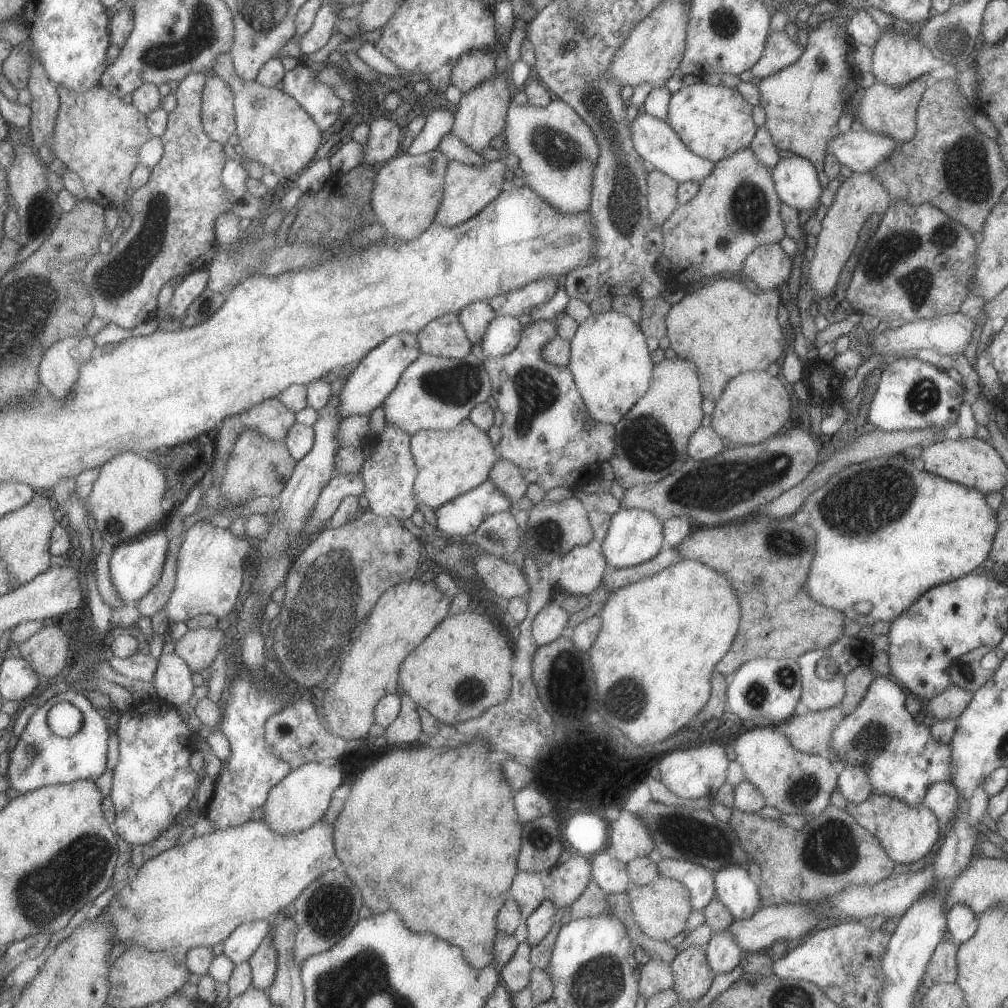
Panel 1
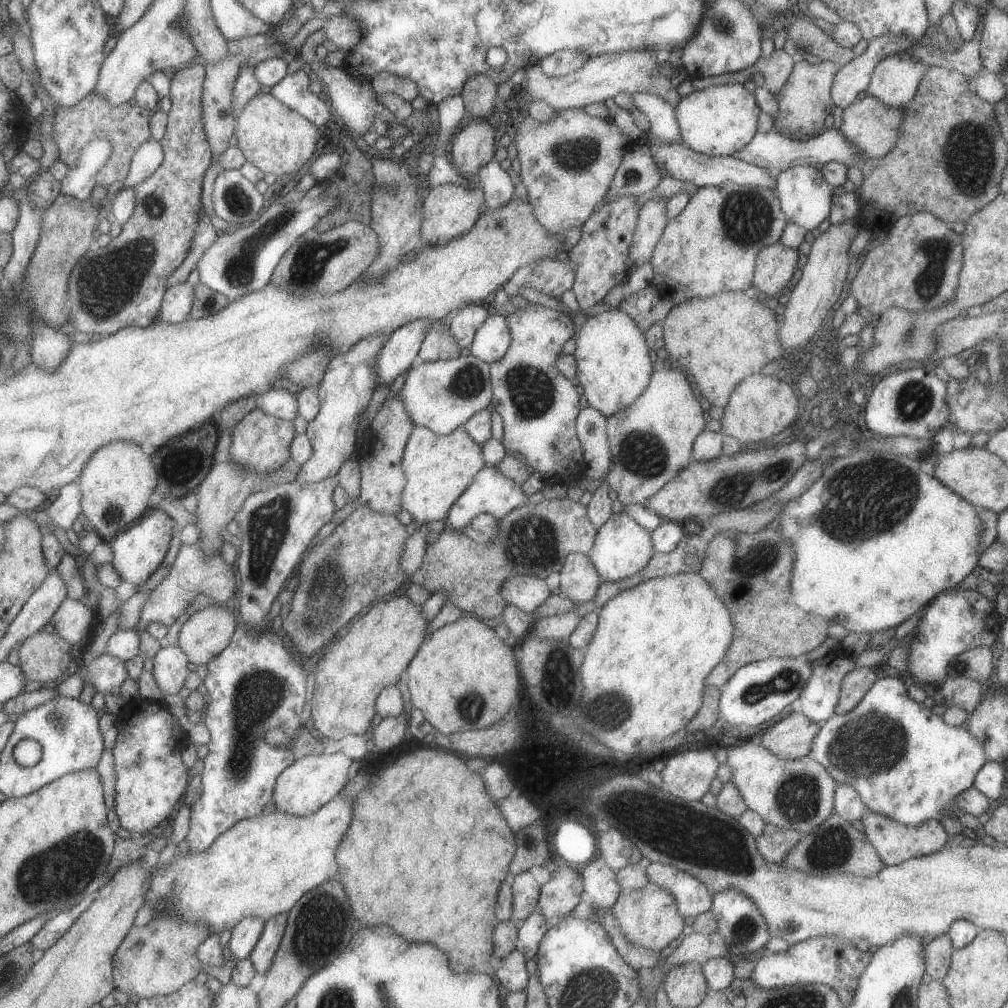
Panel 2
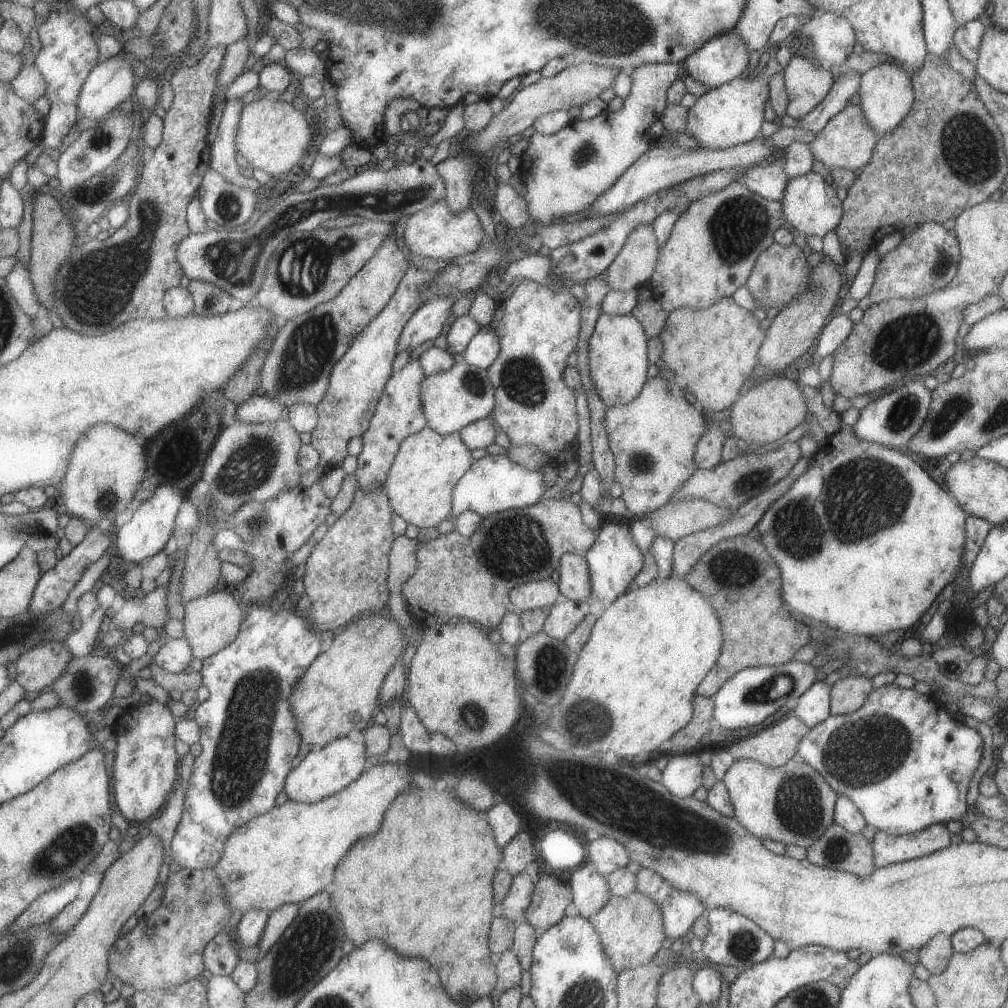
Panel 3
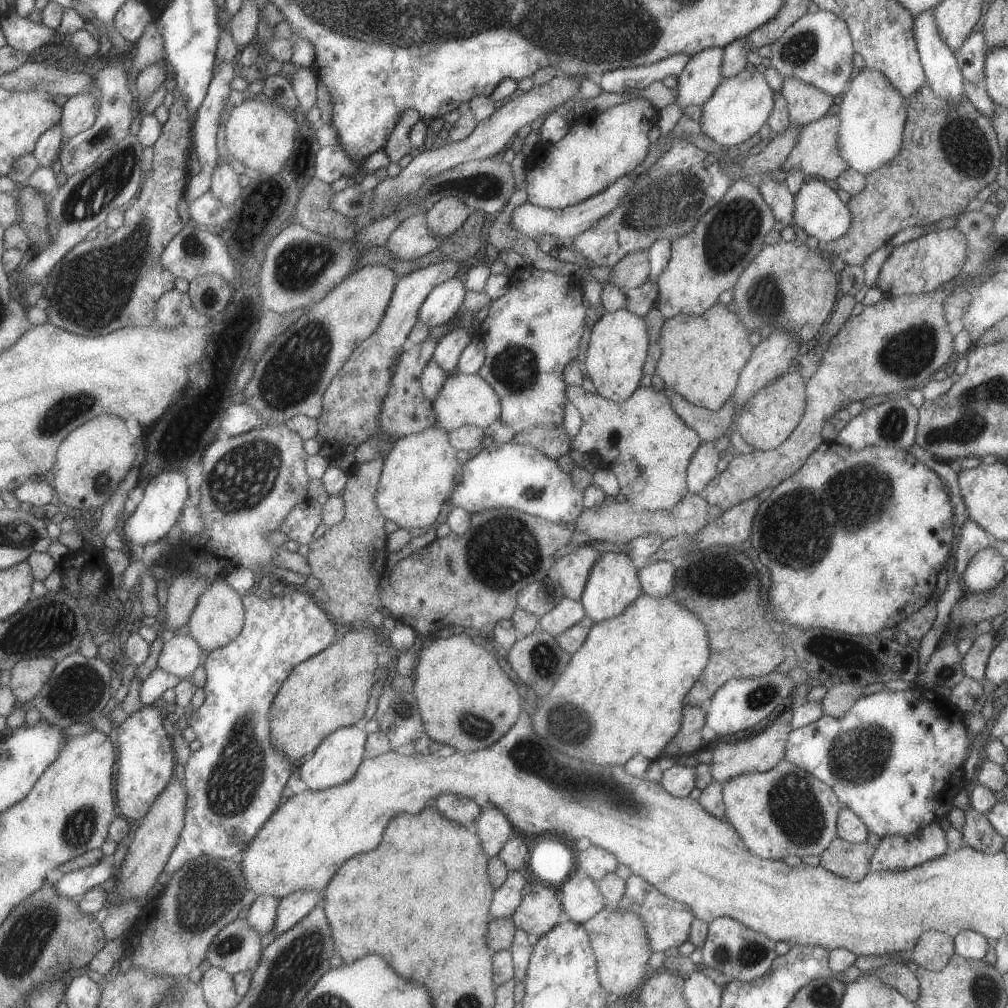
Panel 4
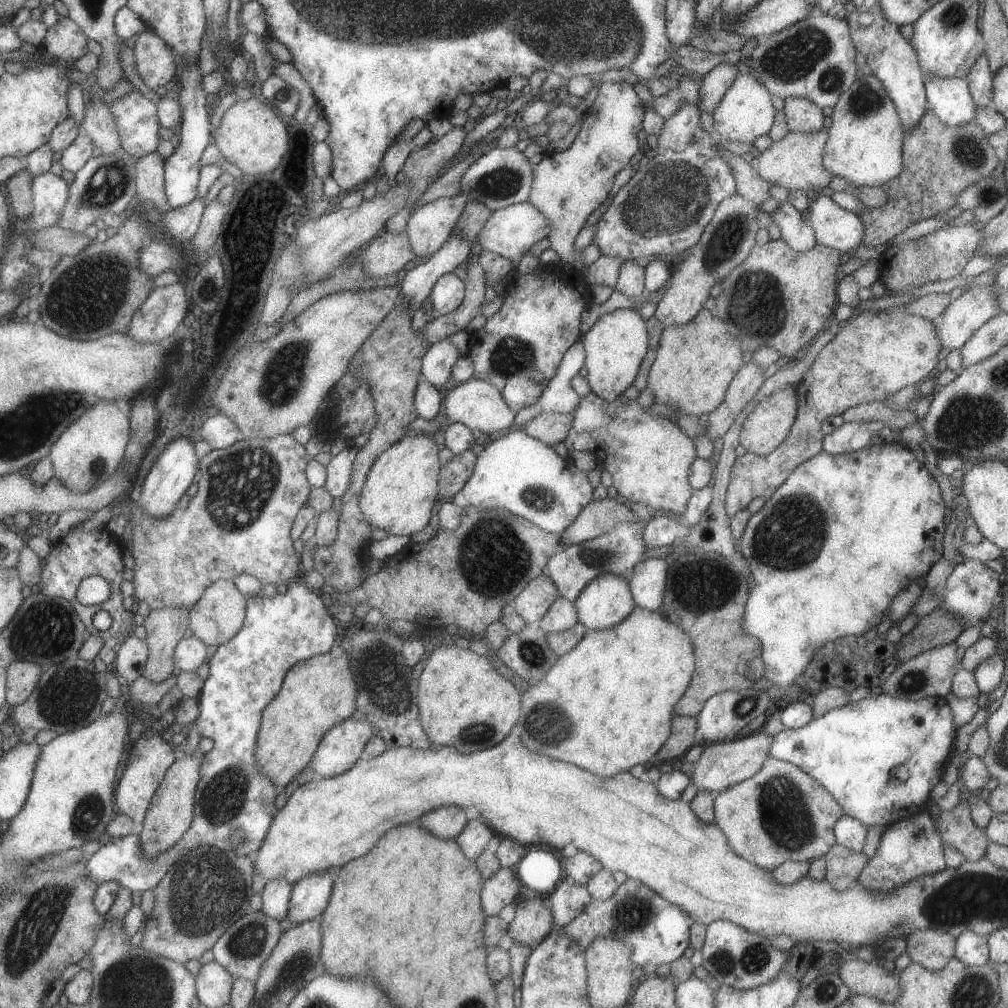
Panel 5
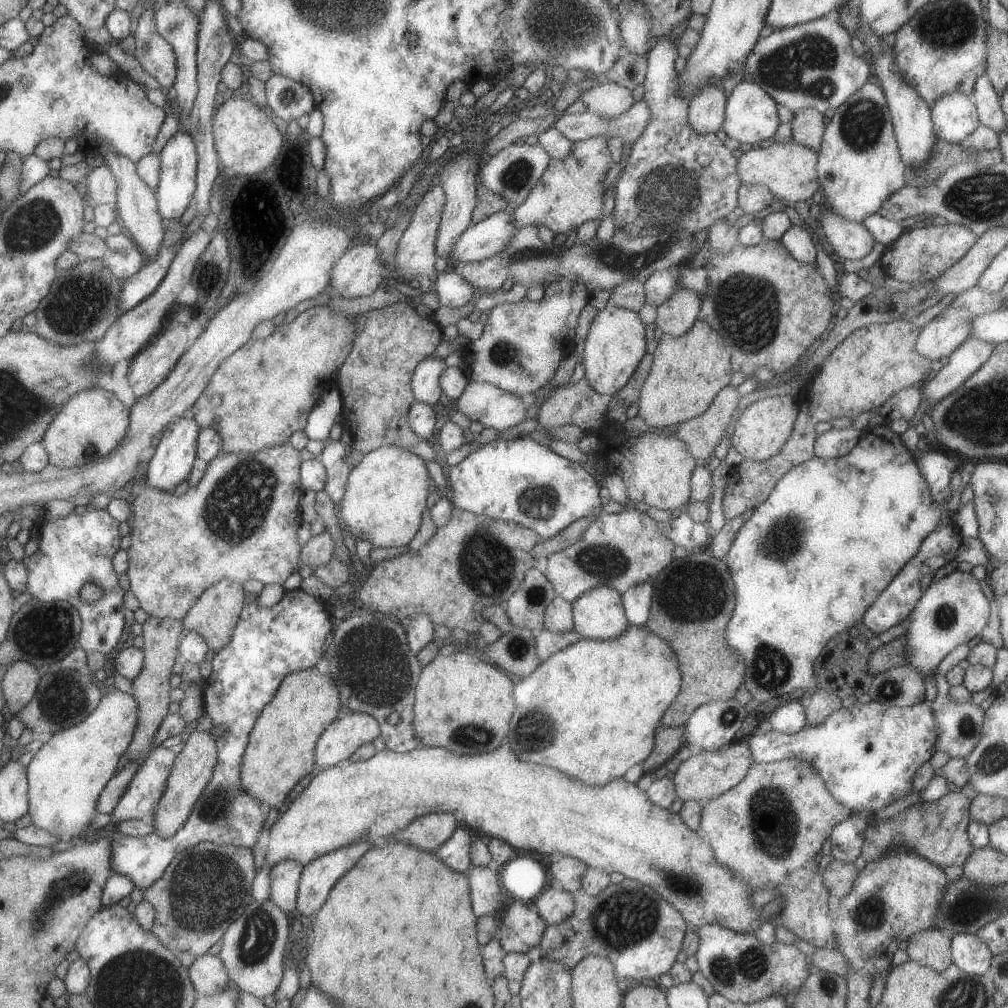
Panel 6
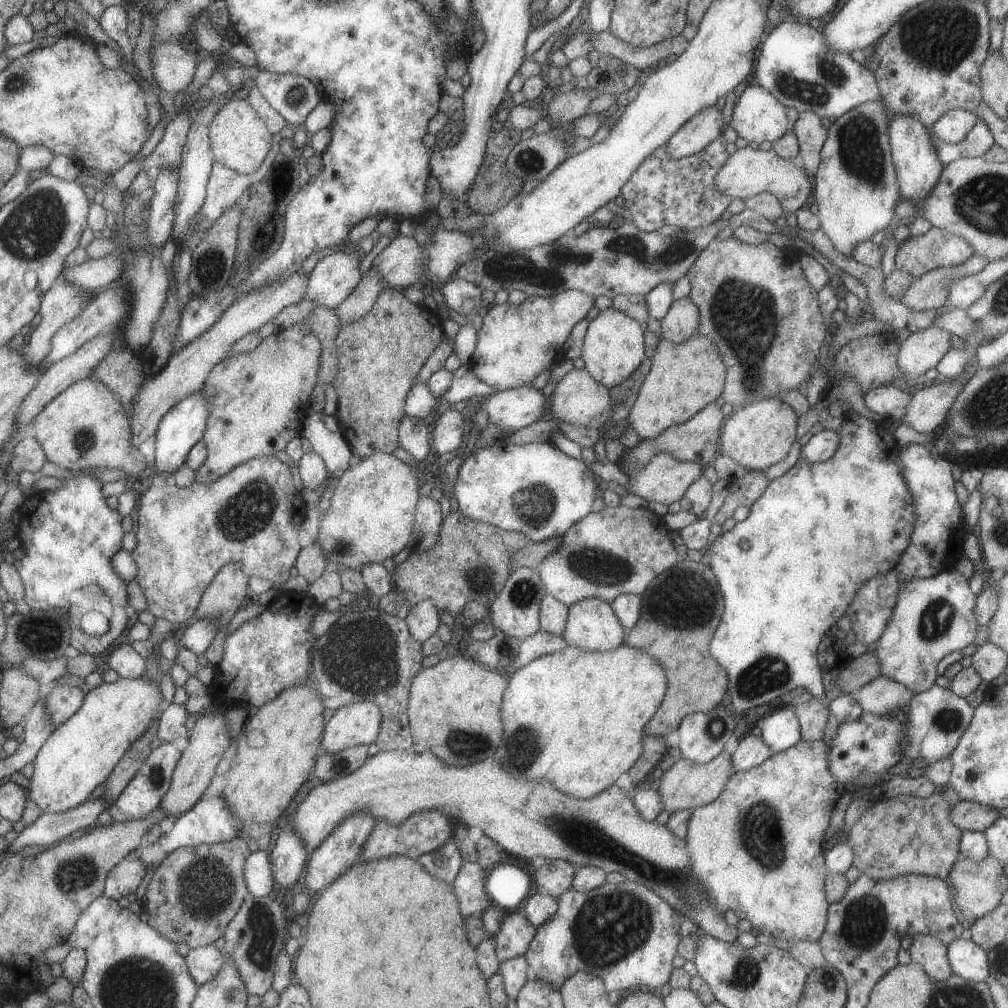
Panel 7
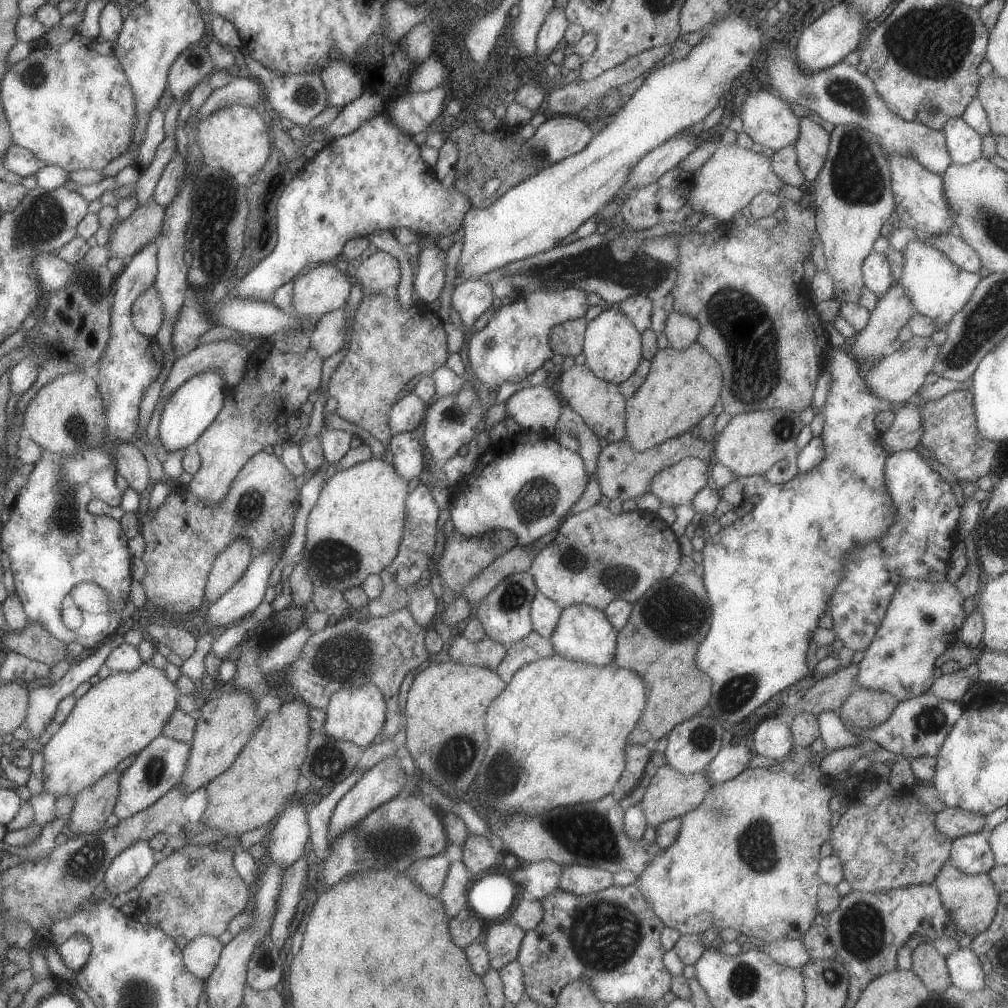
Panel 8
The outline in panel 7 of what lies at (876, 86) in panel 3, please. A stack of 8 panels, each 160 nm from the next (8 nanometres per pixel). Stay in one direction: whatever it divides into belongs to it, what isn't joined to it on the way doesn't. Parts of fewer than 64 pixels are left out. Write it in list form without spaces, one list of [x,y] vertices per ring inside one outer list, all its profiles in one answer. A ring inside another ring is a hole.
[[[880,96],[847,109],[831,120],[820,150],[820,161],[814,174],[812,195],[818,208],[818,219],[822,231],[828,236],[837,252],[850,256],[853,246],[859,241],[871,238],[878,230],[886,230],[894,218],[894,206],[901,198],[895,167],[890,153],[888,122],[890,113]]]

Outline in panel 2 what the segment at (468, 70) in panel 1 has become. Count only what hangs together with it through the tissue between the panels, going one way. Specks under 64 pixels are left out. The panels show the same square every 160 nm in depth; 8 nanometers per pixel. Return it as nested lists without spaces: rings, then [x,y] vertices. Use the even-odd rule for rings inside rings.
[[[473,76],[463,84],[460,97],[471,118],[487,118],[496,104],[497,87],[487,76]]]

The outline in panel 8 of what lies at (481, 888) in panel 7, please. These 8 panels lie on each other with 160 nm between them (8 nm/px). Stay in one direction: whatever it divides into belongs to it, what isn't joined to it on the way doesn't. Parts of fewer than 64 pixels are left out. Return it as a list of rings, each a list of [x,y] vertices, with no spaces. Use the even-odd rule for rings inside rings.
[[[461,861],[449,863],[449,868],[437,898],[442,902],[449,917],[465,912],[468,905],[467,891],[474,879]]]

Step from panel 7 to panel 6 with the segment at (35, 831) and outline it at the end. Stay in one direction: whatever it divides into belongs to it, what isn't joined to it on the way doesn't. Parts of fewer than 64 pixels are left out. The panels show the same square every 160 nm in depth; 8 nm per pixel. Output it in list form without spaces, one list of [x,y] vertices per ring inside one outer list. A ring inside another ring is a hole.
[[[127,761],[124,766],[121,766],[116,774],[112,776],[101,789],[97,797],[96,809],[101,814],[110,814],[117,804],[118,798],[121,798],[125,792],[128,782],[133,778],[135,771],[139,768],[141,762]]]

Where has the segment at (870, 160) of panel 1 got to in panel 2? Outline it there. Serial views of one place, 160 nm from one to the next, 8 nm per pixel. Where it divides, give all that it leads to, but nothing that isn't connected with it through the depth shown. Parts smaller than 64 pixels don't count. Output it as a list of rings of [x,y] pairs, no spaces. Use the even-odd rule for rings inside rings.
[[[830,122],[829,126],[821,134],[817,134],[806,141],[794,141],[786,135],[778,133],[773,128],[766,133],[755,132],[755,136],[741,150],[733,152],[730,156],[735,158],[735,160],[742,160],[743,162],[765,168],[775,177],[783,170],[791,168],[791,166],[811,165],[814,167],[815,164],[824,165],[826,162],[835,161],[851,170],[851,167],[855,166],[855,164],[867,160],[857,146],[849,142],[845,135],[836,129],[833,122]]]

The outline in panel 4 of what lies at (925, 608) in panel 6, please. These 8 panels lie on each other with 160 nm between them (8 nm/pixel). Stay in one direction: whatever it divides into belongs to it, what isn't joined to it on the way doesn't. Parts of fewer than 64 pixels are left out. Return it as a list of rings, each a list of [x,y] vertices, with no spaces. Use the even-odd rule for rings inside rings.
[[[991,545],[976,552],[962,574],[966,590],[984,591],[997,586],[1005,576],[1005,561]]]

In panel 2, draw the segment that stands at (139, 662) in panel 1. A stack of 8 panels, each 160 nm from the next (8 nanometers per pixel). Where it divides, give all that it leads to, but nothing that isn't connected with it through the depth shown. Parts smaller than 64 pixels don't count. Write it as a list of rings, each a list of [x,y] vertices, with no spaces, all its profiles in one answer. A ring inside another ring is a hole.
[[[107,652],[98,657],[92,656],[82,670],[83,684],[91,684],[101,694],[115,692],[128,677],[123,663],[120,658]]]

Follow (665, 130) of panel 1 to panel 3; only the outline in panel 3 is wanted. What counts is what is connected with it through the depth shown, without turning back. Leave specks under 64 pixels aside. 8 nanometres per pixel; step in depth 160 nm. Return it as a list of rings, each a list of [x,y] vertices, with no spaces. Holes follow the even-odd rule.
[[[761,164],[745,169],[736,181],[770,201],[781,200],[788,176],[779,164]]]

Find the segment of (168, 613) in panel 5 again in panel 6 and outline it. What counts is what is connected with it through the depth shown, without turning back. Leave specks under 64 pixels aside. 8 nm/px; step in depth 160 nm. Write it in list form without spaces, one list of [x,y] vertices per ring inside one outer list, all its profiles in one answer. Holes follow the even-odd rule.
[[[147,617],[142,622],[142,651],[144,661],[141,672],[131,681],[132,696],[138,706],[137,724],[132,734],[131,742],[128,744],[126,753],[129,761],[143,760],[146,754],[151,750],[151,739],[166,715],[167,706],[169,706],[169,692],[171,686],[171,666],[178,659],[178,641],[181,639],[181,630],[183,630],[182,619],[170,619],[161,617]]]

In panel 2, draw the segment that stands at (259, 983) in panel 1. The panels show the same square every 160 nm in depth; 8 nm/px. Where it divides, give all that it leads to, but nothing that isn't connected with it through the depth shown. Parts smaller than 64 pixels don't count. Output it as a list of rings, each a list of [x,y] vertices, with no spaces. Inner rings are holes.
[[[281,913],[265,919],[261,936],[257,939],[248,959],[257,974],[265,974],[271,966],[286,925],[286,915]]]

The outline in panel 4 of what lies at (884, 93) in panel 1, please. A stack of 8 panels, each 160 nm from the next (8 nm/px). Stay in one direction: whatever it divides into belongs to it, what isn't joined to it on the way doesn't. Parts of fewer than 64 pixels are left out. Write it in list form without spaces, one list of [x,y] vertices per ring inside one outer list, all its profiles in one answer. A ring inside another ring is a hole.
[[[823,115],[817,120],[804,124],[800,128],[796,145],[785,159],[781,170],[787,172],[790,168],[800,168],[805,176],[819,176],[822,180],[835,180],[841,172],[847,170],[848,164],[840,157],[838,151],[837,131],[840,125],[836,115]]]

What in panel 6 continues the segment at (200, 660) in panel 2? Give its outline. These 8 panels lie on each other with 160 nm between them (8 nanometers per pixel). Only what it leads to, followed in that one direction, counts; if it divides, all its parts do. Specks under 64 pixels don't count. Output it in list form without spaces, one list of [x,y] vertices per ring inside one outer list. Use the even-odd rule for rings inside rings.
[[[221,579],[200,594],[200,597],[182,618],[182,625],[187,630],[196,632],[199,637],[205,640],[211,650],[217,652],[224,646],[227,646],[233,634],[233,629],[239,620],[244,603],[245,594],[242,589],[242,583]]]

